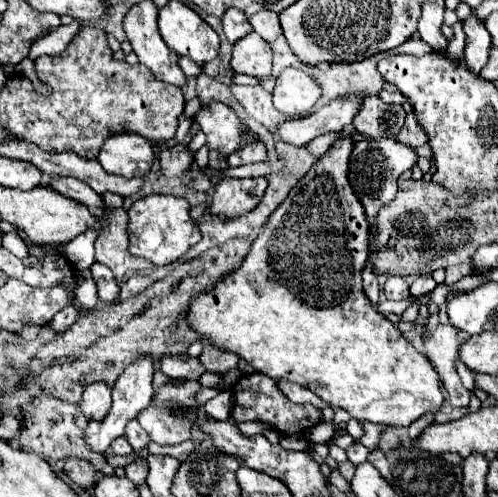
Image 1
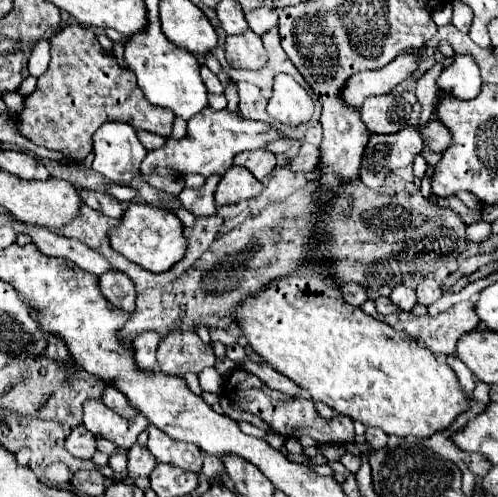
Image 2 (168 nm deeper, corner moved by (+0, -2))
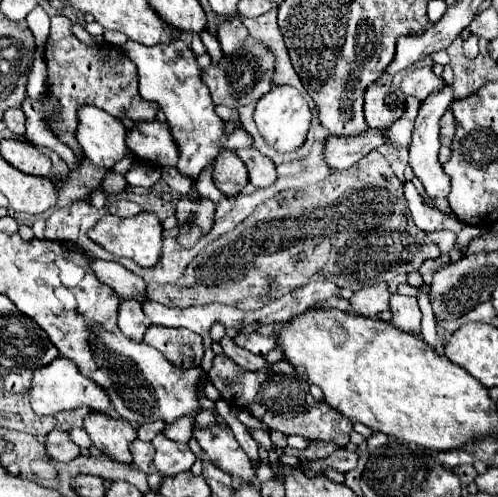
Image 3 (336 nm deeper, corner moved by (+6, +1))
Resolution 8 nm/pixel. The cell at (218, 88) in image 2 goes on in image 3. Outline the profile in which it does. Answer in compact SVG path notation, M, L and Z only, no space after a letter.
M248 41L248 43L244 43L244 47L248 47L248 51L244 51L244 55L252 55L250 59L246 59L246 67L228 67L230 59L224 55L220 59L220 63L212 63L210 67L202 69L202 83L208 85L214 105L226 105L226 107L238 109L242 105L258 101L262 95L266 95L272 89L272 85L274 85L272 77L274 77L274 69L276 69L274 53L260 41Z

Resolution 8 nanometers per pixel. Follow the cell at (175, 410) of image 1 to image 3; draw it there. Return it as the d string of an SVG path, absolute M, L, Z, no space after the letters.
M158 433L152 439L152 445L156 447L154 465L164 475L176 475L176 473L188 471L192 467L192 463L196 461L196 455L190 451L190 447L186 443L170 441L162 433Z

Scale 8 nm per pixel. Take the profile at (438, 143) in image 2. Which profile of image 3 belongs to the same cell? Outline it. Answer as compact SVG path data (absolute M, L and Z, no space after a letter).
M446 111L440 119L440 143L450 147L452 143L452 137L454 137L454 131L456 131L456 123L454 123L454 115L452 111Z

